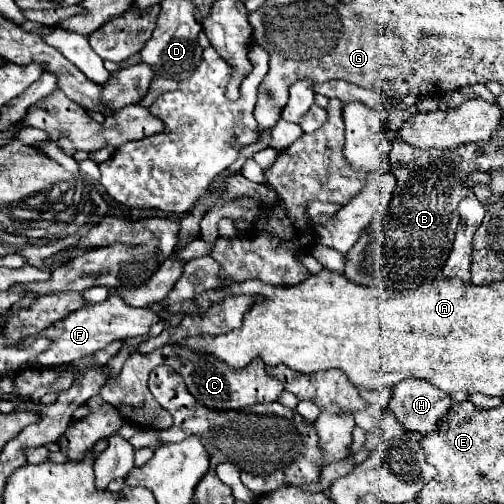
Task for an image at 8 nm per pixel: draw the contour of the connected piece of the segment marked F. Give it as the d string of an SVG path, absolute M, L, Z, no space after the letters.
M109 294L107 300L103 300L99 304L79 308L73 314L65 316L61 322L55 322L53 326L45 328L41 332L41 336L49 338L51 346L43 354L39 354L33 362L29 362L29 366L39 366L41 364L41 366L49 366L49 368L59 368L59 366L69 364L69 362L73 362L77 358L91 356L97 350L103 350L105 346L109 346L111 342L145 336L149 332L149 328L153 324L157 324L157 322L161 322L161 318L149 306L143 306L143 308L129 306L117 294Z

